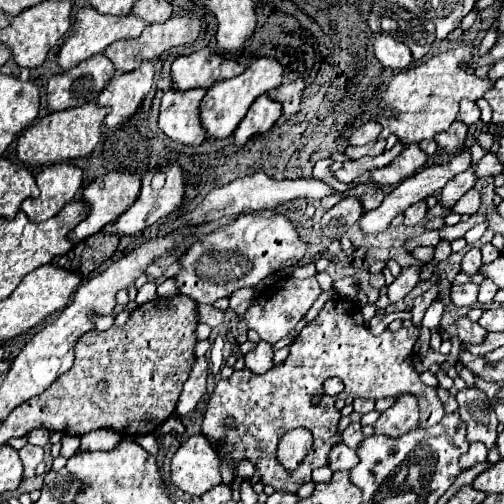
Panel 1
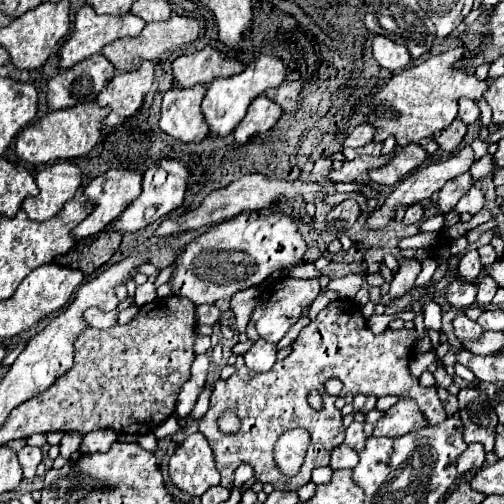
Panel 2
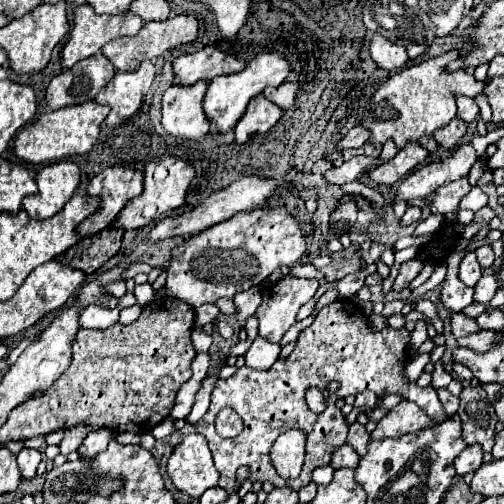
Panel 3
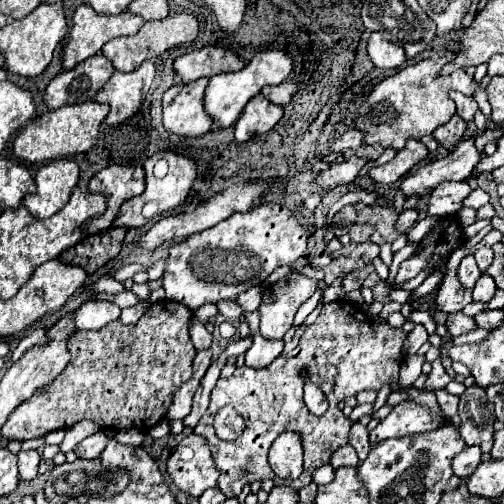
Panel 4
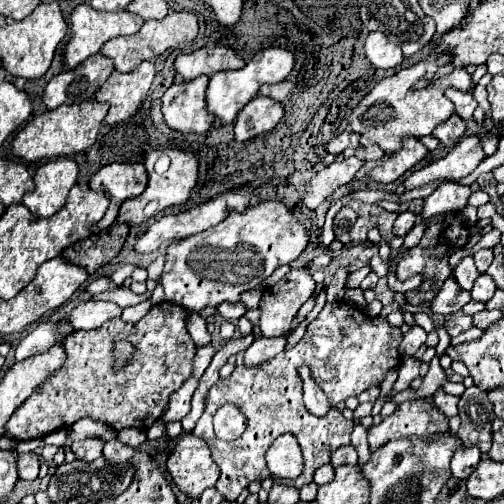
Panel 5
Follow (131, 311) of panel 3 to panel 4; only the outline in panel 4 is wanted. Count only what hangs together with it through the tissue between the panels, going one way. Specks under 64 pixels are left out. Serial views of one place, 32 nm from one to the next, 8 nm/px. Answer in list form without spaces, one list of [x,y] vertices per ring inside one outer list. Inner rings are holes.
[[[136,304],[136,306],[132,306],[132,308],[124,308],[122,314],[120,314],[120,322],[122,322],[122,324],[132,324],[132,322],[136,322],[136,320],[144,314],[144,308],[146,308],[146,304]]]

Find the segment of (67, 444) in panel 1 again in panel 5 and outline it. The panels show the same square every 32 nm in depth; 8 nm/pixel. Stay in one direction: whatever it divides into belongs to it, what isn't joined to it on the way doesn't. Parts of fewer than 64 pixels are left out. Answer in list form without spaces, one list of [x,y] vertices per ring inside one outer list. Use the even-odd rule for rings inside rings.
[[[82,418],[76,424],[72,424],[68,430],[68,444],[74,440],[82,440],[88,436],[104,436],[104,440],[112,440],[114,438],[114,430],[102,422],[96,422],[92,418]]]

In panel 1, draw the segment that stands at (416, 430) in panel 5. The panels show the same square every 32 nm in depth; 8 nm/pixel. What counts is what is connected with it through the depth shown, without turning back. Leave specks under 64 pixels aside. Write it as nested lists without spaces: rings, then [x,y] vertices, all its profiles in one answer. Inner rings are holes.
[[[402,394],[396,402],[380,414],[374,424],[376,434],[398,438],[418,426],[418,398],[414,394]]]

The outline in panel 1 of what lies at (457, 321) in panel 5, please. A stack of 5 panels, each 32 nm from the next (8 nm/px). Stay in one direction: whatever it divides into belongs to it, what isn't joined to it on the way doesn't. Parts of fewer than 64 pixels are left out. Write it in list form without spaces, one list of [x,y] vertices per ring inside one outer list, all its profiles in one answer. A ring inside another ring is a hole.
[[[460,318],[456,324],[458,324],[458,336],[464,344],[476,344],[476,346],[484,344],[488,330],[482,328],[478,322],[470,322],[468,318]]]

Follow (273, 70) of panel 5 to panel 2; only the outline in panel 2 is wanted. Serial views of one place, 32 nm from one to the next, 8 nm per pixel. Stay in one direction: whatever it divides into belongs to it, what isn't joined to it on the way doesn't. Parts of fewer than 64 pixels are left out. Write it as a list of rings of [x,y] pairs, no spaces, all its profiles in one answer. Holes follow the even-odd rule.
[[[260,56],[256,58],[242,74],[236,74],[232,78],[220,78],[210,84],[204,100],[202,100],[202,114],[212,134],[216,136],[228,136],[238,122],[244,118],[250,102],[264,94],[268,88],[276,88],[282,84],[286,76],[286,66],[276,56]]]

